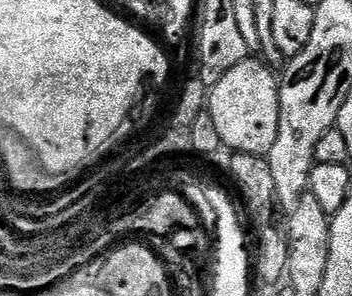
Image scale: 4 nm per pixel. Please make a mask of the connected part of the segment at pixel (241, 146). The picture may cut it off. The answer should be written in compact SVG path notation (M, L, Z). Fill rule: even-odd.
M248 60L237 64L237 68L232 68L230 72L225 72L221 80L217 80L215 86L209 90L209 111L216 124L217 135L220 137L222 145L229 148L228 151L240 154L266 155L268 150L273 148L277 140L277 128L279 127L279 78L266 61Z

